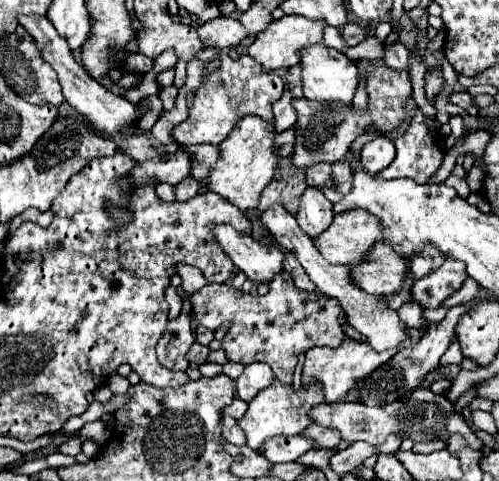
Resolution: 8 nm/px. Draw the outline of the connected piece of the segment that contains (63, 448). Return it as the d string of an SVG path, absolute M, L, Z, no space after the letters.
M73 437L73 441L64 443L59 447L59 452L65 455L76 456L81 452L82 444L85 440L80 439L79 437Z

